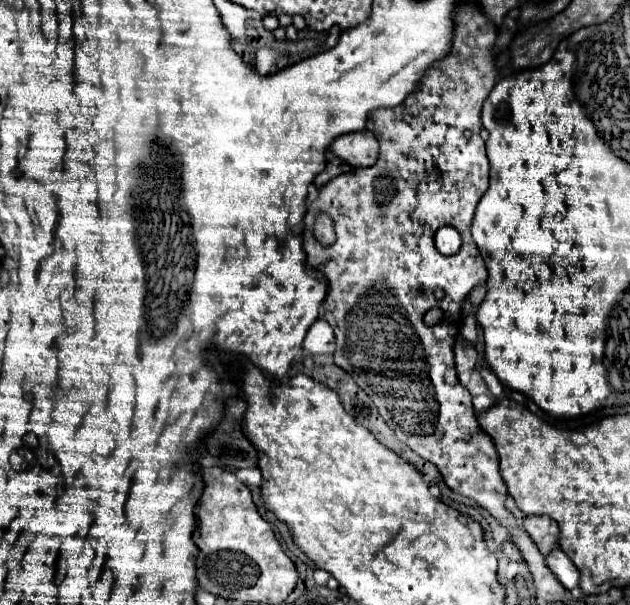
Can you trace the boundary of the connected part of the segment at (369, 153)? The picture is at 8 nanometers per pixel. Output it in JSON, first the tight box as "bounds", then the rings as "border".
{"bounds":[330,131,380,169],"border":[[[358,131],[338,137],[330,149],[354,169],[362,169],[378,161],[380,143],[372,131]]]}

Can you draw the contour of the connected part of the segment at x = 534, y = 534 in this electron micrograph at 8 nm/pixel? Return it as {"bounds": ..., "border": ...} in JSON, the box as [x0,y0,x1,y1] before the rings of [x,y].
{"bounds":[524,515,560,555],"border":[[[530,515],[524,519],[524,529],[532,537],[532,541],[538,545],[542,555],[548,555],[552,549],[560,547],[560,529],[556,521],[548,517]]]}

